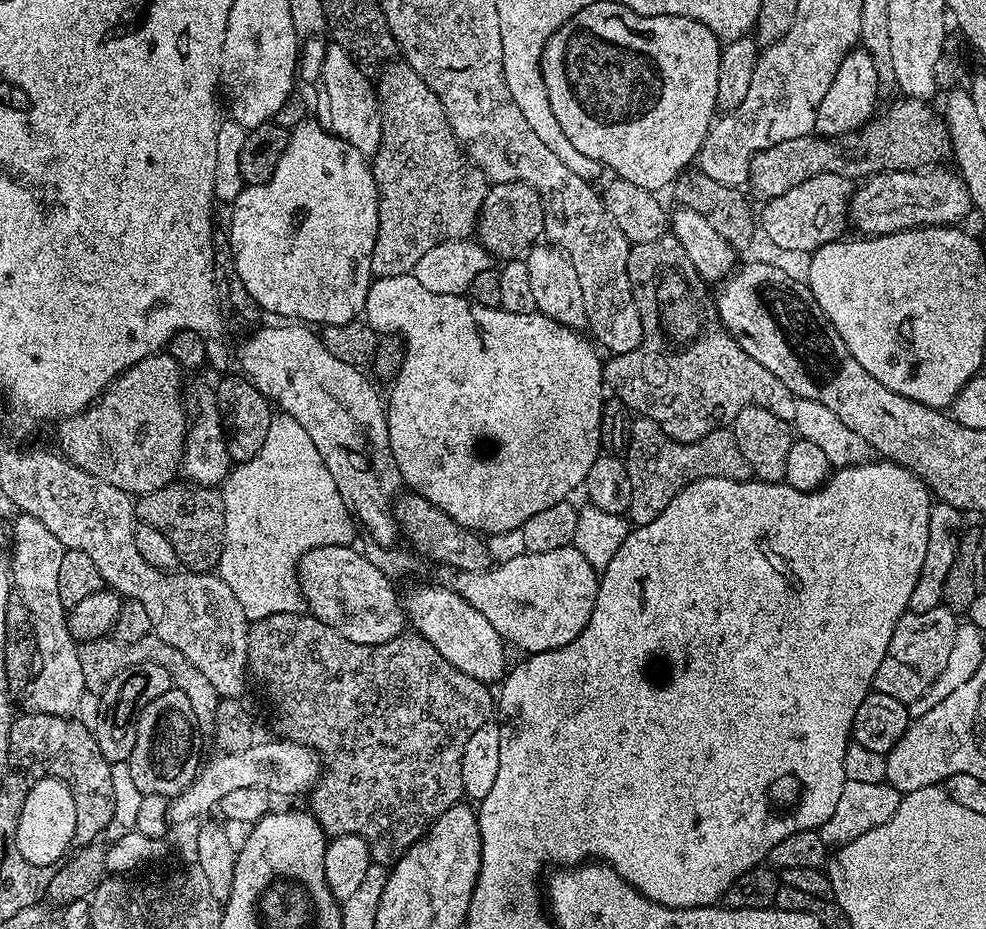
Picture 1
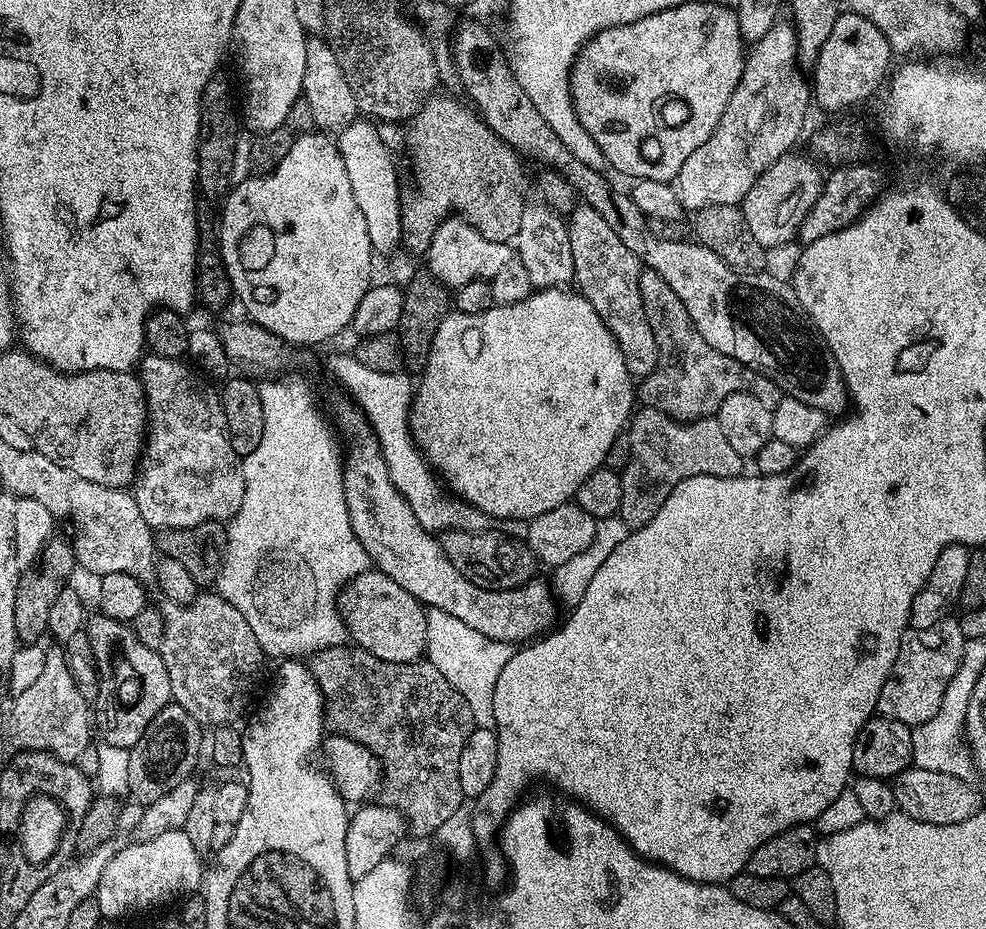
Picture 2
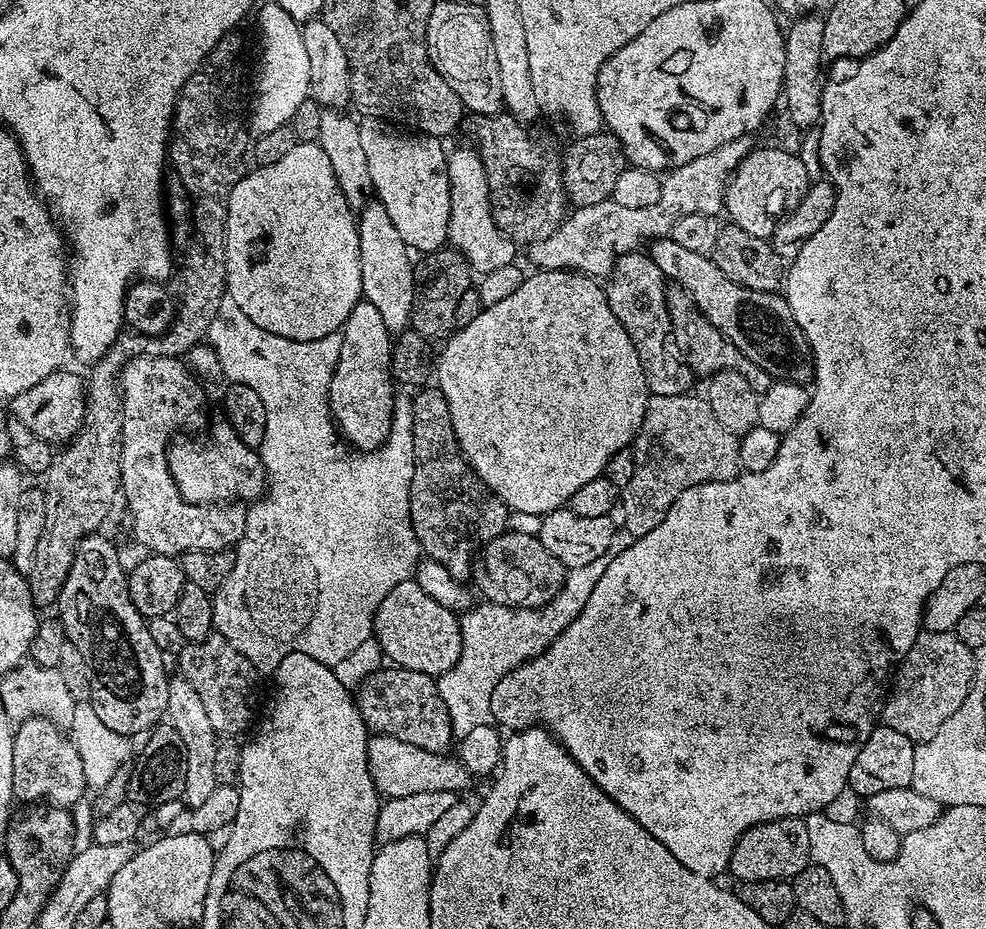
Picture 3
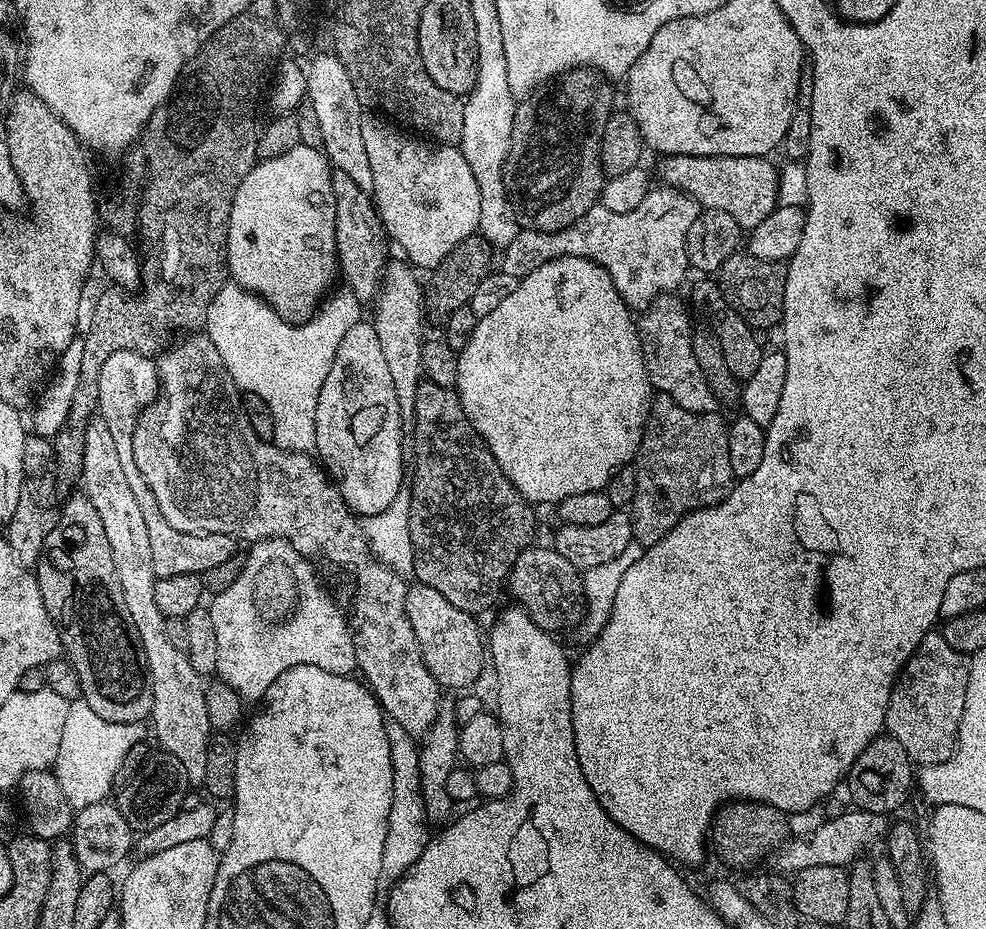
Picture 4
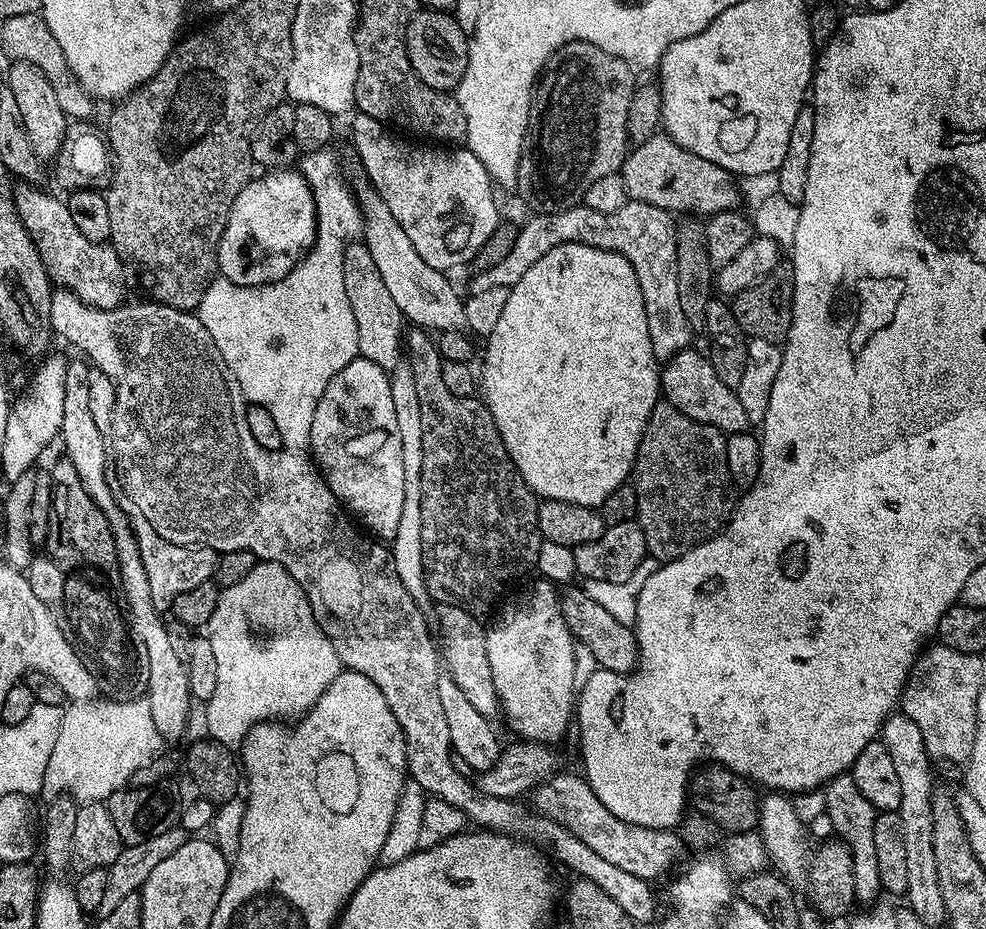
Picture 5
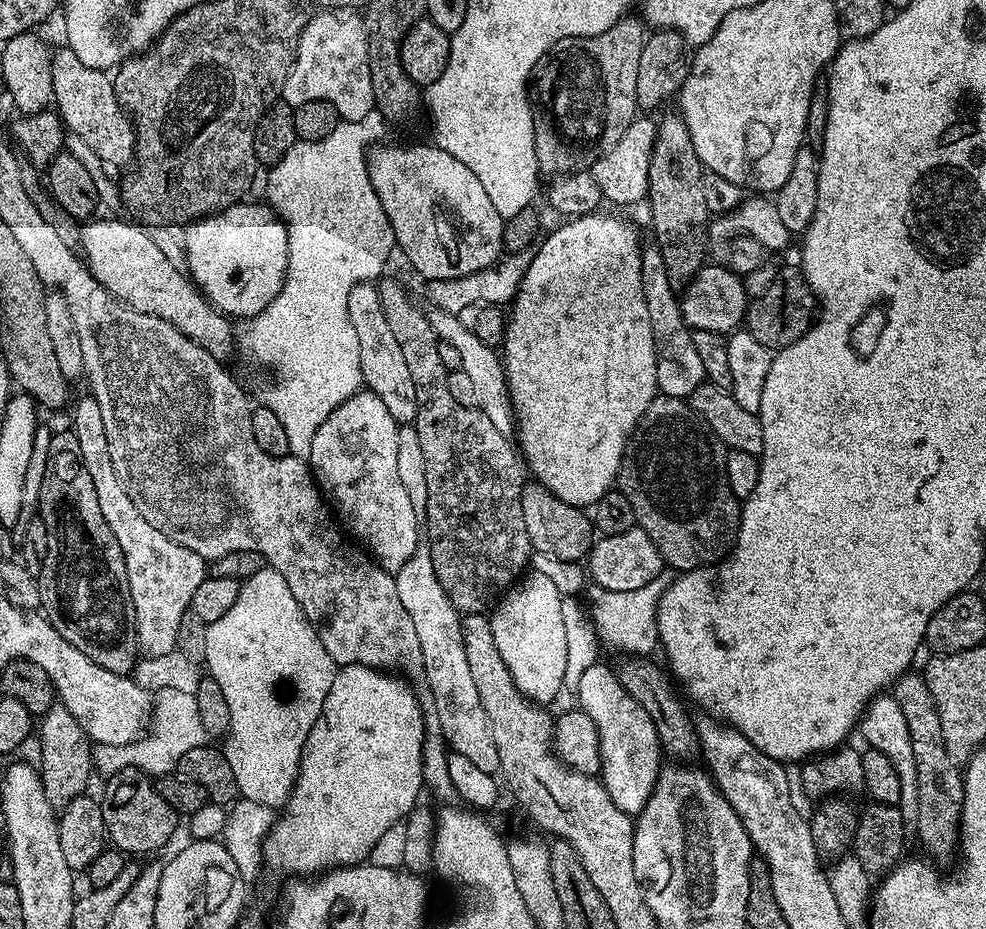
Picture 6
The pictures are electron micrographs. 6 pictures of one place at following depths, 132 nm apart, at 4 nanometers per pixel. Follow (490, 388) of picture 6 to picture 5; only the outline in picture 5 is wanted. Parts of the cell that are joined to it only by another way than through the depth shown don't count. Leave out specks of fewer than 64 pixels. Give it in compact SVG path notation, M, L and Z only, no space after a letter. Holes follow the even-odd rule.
M360 178L354 184L356 203L360 206L360 213L364 216L364 230L362 242L370 250L370 258L378 265L382 273L382 282L394 297L398 310L404 315L409 325L419 326L425 330L460 330L464 323L464 300L456 293L456 288L447 280L441 269L430 266L430 262L422 262L418 250L410 243L406 230L398 226L398 218L390 214L390 206L382 202L378 190Z

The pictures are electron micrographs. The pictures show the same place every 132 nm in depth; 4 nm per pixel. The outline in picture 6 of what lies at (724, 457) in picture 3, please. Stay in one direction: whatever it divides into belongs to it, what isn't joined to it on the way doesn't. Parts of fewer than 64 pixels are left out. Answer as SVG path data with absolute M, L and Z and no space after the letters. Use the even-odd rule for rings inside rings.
M658 394L650 402L646 414L632 431L620 463L615 487L634 506L634 518L639 528L650 537L665 565L677 573L715 564L728 555L740 533L741 501L730 490L724 473L724 443L714 430L692 409L691 403L679 396Z

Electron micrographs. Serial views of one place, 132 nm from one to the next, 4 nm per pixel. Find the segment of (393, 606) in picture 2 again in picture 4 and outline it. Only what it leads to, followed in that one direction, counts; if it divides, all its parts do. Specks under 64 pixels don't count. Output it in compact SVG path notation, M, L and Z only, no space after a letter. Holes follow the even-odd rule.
M419 582L409 587L404 605L406 618L410 618L410 626L418 638L420 657L441 689L470 687L479 678L484 664L486 668L486 640L482 628L480 632L476 625L477 617L458 610L438 590L430 590L430 586Z

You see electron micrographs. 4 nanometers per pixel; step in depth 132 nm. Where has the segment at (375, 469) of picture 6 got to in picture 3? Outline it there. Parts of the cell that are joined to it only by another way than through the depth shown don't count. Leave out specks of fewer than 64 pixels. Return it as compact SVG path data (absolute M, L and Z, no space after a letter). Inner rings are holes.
M361 298L344 323L340 348L336 351L338 366L334 366L328 387L328 409L332 411L339 435L361 452L381 448L392 429L393 343L393 333L389 332L386 322L382 322L382 314L378 314L368 300Z

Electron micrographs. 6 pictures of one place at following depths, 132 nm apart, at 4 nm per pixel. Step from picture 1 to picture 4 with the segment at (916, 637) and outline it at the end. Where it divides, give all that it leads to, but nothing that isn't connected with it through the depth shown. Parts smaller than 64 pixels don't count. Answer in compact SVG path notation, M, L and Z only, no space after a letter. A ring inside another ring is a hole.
M936 630L927 632L918 642L918 650L904 663L892 687L884 727L907 750L917 765L941 764L952 757L956 748L962 706L966 702L968 660L965 653L954 650Z

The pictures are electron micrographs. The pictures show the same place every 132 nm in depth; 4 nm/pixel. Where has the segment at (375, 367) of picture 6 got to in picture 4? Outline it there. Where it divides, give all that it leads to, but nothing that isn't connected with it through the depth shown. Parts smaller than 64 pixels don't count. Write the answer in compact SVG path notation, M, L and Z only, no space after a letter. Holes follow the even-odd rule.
M333 171L332 185L336 199L336 225L334 238L336 239L336 263L339 275L344 276L343 283L362 302L375 301L376 293L380 291L384 265L384 244L386 233L380 222L380 216L373 197L365 189L350 178L350 174Z

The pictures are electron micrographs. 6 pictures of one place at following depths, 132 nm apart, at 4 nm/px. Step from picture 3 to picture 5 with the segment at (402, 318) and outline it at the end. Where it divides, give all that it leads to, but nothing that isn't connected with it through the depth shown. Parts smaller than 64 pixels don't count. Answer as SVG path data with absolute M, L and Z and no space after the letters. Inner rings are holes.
M401 362L391 373L390 395L394 401L394 414L398 418L398 434L402 434L402 470L406 474L406 498L402 501L402 519L396 536L390 542L392 565L398 578L414 598L419 608L430 604L424 567L422 566L422 414L418 403L418 390L414 386L411 367Z

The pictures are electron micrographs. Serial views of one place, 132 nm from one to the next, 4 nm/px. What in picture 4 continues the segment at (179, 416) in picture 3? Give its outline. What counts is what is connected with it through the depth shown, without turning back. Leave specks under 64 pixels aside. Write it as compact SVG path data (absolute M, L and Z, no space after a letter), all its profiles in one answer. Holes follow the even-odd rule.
M119 348L106 362L98 374L98 409L99 419L110 426L110 434L121 442L131 441L136 419L142 410L160 393L160 373L158 364L151 355L138 352L134 348ZM137 475L134 480L138 506L142 509L142 518L146 518L146 530L150 534L150 554L154 558L154 574L161 576L191 576L203 574L210 566L218 566L221 562L233 559L237 555L237 541L226 534L206 532L197 534L174 530L166 518L162 518L162 510L158 510L158 498L154 498L154 490L146 486L146 478Z

